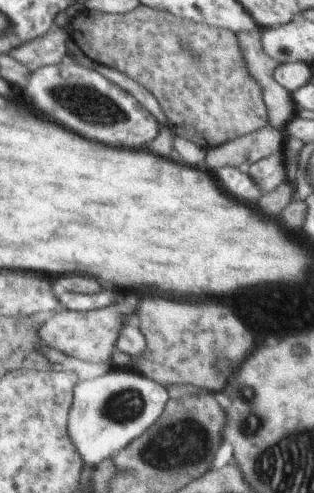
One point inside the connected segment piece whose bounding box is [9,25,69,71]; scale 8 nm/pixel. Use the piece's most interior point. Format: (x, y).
(50, 49)

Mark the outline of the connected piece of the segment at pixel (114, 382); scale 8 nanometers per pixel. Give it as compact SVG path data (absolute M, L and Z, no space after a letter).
M114 368L112 371L106 371L103 376L80 381L73 394L73 406L69 412L69 435L81 455L81 460L94 468L108 457L116 458L116 454L132 442L132 439L140 436L164 412L170 400L166 392L158 382L132 372L132 368L127 372Z

